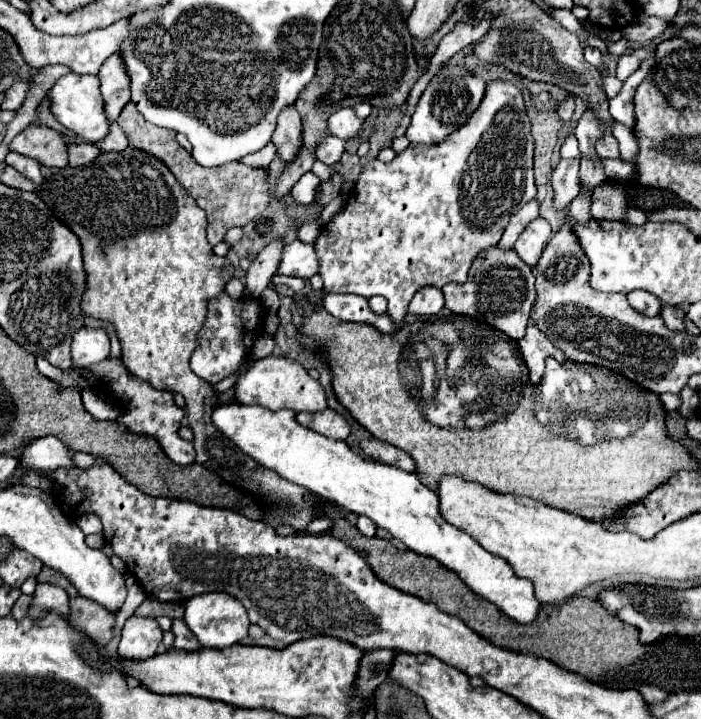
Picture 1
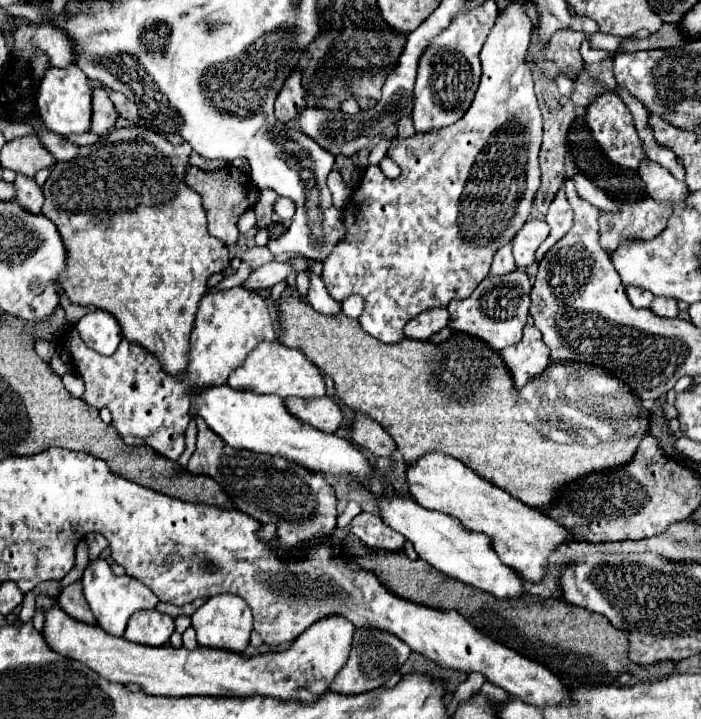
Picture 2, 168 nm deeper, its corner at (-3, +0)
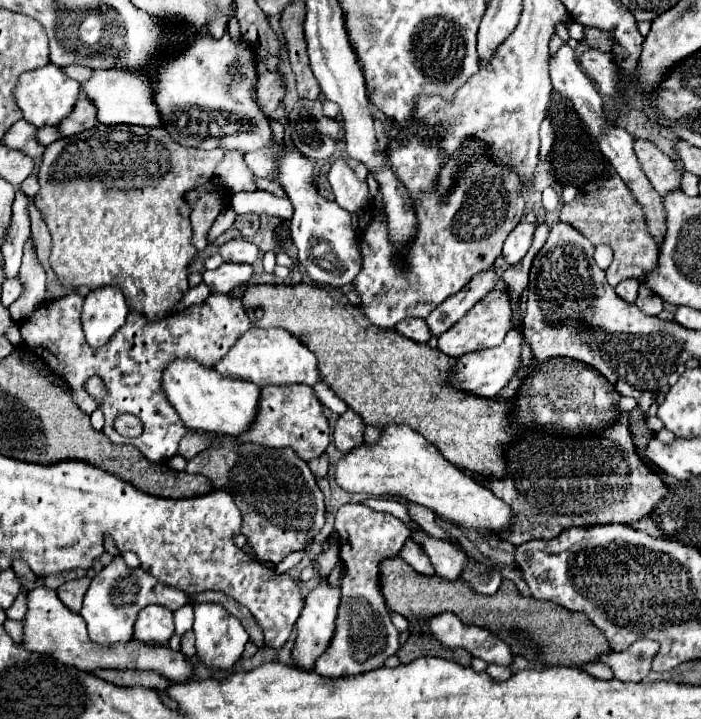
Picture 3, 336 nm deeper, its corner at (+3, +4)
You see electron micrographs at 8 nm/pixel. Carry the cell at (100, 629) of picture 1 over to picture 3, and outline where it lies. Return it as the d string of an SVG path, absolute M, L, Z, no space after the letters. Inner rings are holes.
M82 577L82 579L74 579L74 581L68 581L64 585L60 585L56 589L58 593L58 599L74 613L80 613L82 609L82 599L84 599L84 593L90 585L90 579L88 577Z

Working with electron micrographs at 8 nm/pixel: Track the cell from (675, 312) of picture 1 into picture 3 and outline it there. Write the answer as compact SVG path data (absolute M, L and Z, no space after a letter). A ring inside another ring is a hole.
M642 285L640 287L640 291L638 291L638 299L636 299L636 305L646 313L646 315L658 315L664 307L664 301L656 295L656 293L652 293L646 285Z

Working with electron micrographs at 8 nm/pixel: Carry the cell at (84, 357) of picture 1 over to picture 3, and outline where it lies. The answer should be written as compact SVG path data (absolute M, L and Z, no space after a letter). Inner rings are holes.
M116 287L90 291L84 299L82 327L92 349L100 349L126 323L128 307L124 295Z

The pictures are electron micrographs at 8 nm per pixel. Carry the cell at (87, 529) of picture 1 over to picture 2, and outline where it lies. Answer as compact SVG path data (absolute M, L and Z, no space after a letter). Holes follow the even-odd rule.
M94 533L94 535L88 535L88 537L86 537L86 545L88 545L90 559L98 559L100 553L102 553L102 549L108 547L108 541L106 541L104 537L100 537L100 535Z

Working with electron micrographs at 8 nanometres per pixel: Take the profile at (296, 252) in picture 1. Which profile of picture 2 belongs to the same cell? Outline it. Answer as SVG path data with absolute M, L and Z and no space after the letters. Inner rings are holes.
M272 261L272 263L266 263L264 267L260 269L252 269L248 279L242 283L242 287L250 289L250 291L258 291L258 289L270 289L272 285L276 285L278 281L286 279L292 271L292 265L290 263L278 263L278 261Z

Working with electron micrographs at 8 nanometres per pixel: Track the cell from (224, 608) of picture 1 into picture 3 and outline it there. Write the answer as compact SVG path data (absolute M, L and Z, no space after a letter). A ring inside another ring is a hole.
M200 603L194 605L194 633L196 633L196 655L198 659L212 669L230 669L244 651L248 641L248 633L242 627L240 619L230 615L222 605L216 603Z

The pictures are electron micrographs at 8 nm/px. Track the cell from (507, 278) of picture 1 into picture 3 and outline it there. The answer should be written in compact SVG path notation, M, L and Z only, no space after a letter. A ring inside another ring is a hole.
M492 289L484 299L480 299L458 323L438 337L438 349L450 357L462 357L472 351L498 347L506 333L512 329L512 301L506 289Z

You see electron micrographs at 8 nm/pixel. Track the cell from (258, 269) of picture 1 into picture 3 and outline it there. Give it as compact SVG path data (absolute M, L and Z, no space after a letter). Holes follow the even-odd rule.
M232 239L220 247L220 255L224 257L224 261L252 265L260 257L260 249L258 249L258 245L246 241L246 239Z

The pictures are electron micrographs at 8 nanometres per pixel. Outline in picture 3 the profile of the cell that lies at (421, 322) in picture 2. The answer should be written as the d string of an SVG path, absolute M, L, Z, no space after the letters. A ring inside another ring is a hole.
M406 319L406 321L398 323L396 331L416 343L428 343L428 339L430 339L430 327L428 327L426 319Z

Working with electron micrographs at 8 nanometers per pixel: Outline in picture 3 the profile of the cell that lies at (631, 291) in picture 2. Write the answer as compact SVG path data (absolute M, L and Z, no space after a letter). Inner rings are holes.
M626 279L622 281L618 287L616 287L616 293L628 301L628 303L634 303L636 297L638 297L638 289L640 289L640 281L638 279Z

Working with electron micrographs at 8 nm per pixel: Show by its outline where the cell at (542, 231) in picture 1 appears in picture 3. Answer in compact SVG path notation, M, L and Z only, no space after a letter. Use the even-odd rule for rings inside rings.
M520 221L514 227L514 231L506 237L504 249L502 249L502 257L506 259L508 265L516 265L528 253L536 227L538 227L538 221L534 221L534 223Z

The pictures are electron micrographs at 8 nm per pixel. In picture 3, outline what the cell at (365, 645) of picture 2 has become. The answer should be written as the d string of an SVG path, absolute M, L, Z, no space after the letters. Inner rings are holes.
M346 503L336 511L336 531L340 535L340 559L346 565L348 573L342 581L342 603L338 609L338 631L326 649L326 653L318 659L314 671L322 677L338 679L338 677L354 677L362 675L366 671L374 671L384 667L384 661L398 653L400 649L400 633L392 625L388 607L384 603L384 597L378 587L378 563L388 557L396 557L404 545L404 541L410 537L410 527L396 519L390 513L378 513L372 511L360 503Z

